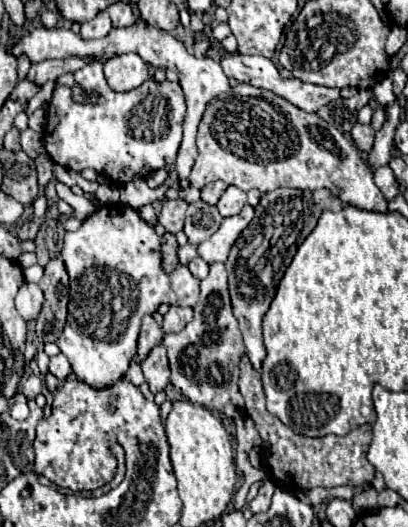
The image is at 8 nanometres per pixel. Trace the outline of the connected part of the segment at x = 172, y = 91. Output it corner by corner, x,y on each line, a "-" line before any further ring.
100,61
76,71
74,79
86,95
96,95
96,101
74,103
70,87
58,85
54,89
48,107
44,147
58,165
72,171
90,167
112,183
124,185
174,163
186,115
186,101
180,83
158,83
148,79
132,91
114,93
104,79

